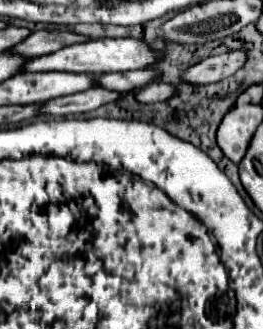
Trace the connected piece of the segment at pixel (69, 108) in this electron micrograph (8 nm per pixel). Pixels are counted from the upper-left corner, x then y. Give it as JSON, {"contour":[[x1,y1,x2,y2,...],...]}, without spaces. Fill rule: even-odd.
{"contour":[[93,87,93,89,77,93,77,95,65,95,65,97,51,99,51,101,43,103,41,113,57,115,57,117,79,115,79,113,93,111,101,105,107,105,107,103,113,103,119,99,121,99,121,93,117,93,117,91,109,91,105,87]]}

